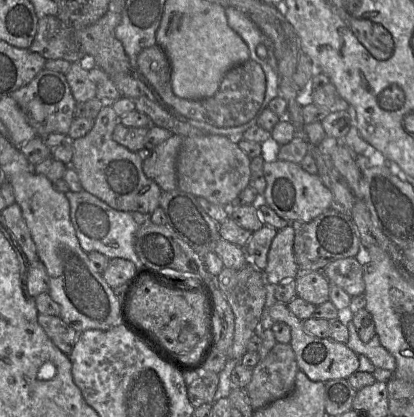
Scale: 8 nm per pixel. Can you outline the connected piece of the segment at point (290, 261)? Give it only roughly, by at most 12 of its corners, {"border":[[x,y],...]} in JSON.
{"border":[[277,231],[263,271],[267,283],[295,280],[295,231]]}

